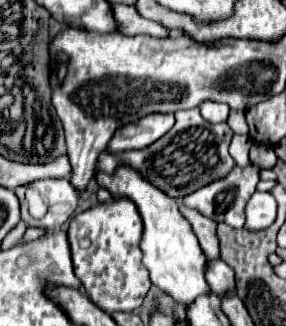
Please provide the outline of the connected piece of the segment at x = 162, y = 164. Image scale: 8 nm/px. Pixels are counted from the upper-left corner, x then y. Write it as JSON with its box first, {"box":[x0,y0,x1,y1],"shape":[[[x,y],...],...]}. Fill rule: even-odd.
{"box":[97,109,235,199],"shape":[[[199,109],[177,111],[175,119],[177,121],[175,121],[173,129],[165,137],[161,137],[153,145],[149,145],[147,149],[125,151],[125,153],[115,153],[115,155],[103,151],[97,159],[99,169],[105,173],[111,173],[121,163],[127,163],[127,165],[135,167],[147,181],[155,183],[155,187],[159,187],[163,193],[179,199],[179,197],[189,195],[191,191],[197,191],[199,187],[205,187],[207,183],[211,183],[215,179],[225,177],[235,167],[235,161],[227,151],[233,131],[225,123],[209,125],[201,117]]]}

